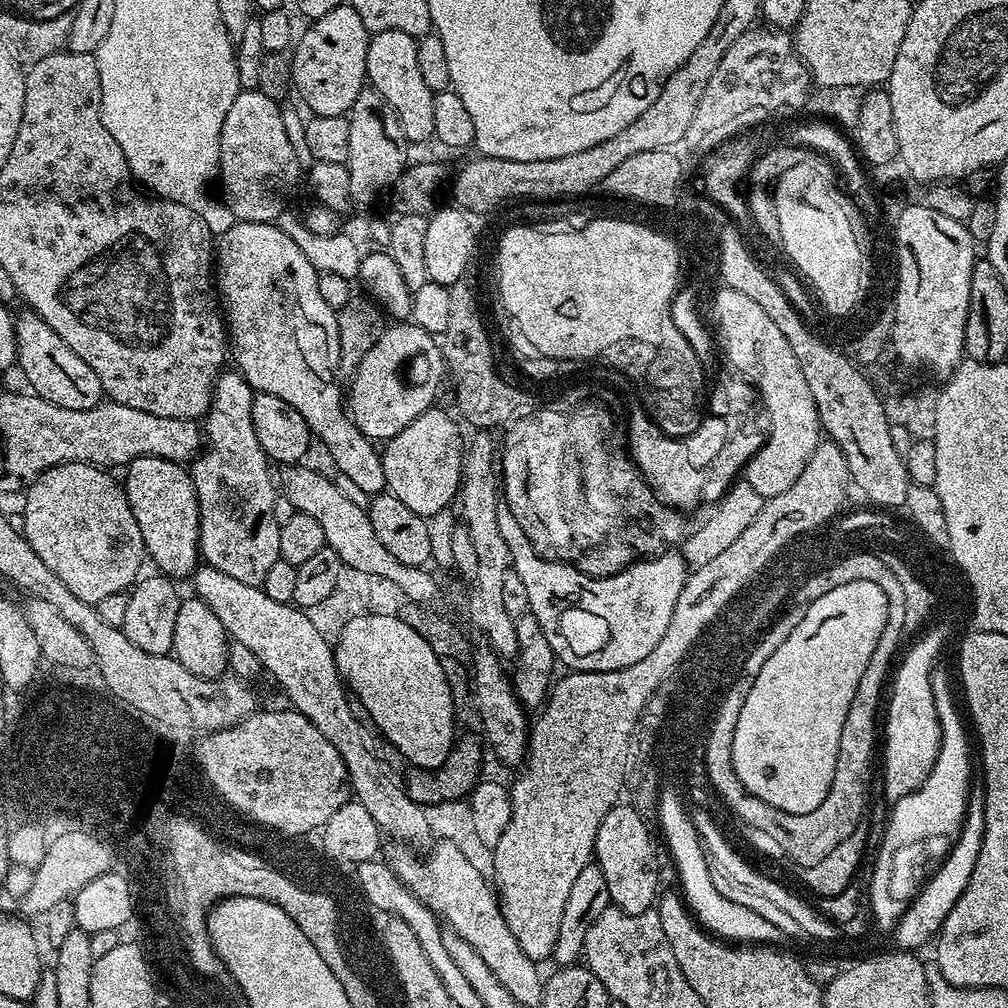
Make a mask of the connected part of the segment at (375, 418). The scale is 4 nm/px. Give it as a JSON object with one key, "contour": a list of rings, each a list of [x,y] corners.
{"contour":[[[396,322],[385,327],[382,338],[366,350],[366,358],[356,367],[346,392],[350,417],[358,430],[373,442],[396,437],[414,418],[437,403],[440,383],[446,380],[444,353],[437,337],[411,322]]]}

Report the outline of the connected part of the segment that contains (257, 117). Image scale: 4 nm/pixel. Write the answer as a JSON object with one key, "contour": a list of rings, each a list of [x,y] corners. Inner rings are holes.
{"contour":[[[241,90],[230,105],[230,111],[226,113],[226,122],[222,122],[218,188],[225,206],[232,212],[233,221],[245,220],[259,224],[279,221],[280,217],[285,215],[287,208],[284,207],[287,206],[296,183],[299,180],[301,183],[300,160],[296,157],[296,148],[292,145],[292,136],[284,125],[284,116],[280,113],[280,108],[281,105],[277,101],[259,90]]]}

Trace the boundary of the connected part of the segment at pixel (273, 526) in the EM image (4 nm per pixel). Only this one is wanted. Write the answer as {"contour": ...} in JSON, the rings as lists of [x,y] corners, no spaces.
{"contour":[[[239,370],[228,371],[221,371],[217,378],[212,401],[202,420],[202,436],[206,447],[190,464],[200,511],[200,554],[207,567],[222,570],[222,574],[230,574],[230,578],[238,578],[238,582],[258,588],[263,585],[270,566],[280,559],[278,534],[281,524],[274,518],[278,484],[274,479],[273,465],[258,442],[258,434],[254,434],[253,390]]]}

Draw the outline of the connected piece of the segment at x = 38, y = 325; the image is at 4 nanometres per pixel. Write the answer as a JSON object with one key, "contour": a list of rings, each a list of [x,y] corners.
{"contour":[[[24,310],[21,316],[15,317],[16,325],[16,364],[24,371],[28,384],[35,395],[43,400],[54,402],[58,406],[66,406],[66,410],[90,410],[101,403],[104,388],[98,382],[98,374],[46,326],[39,314]]]}

